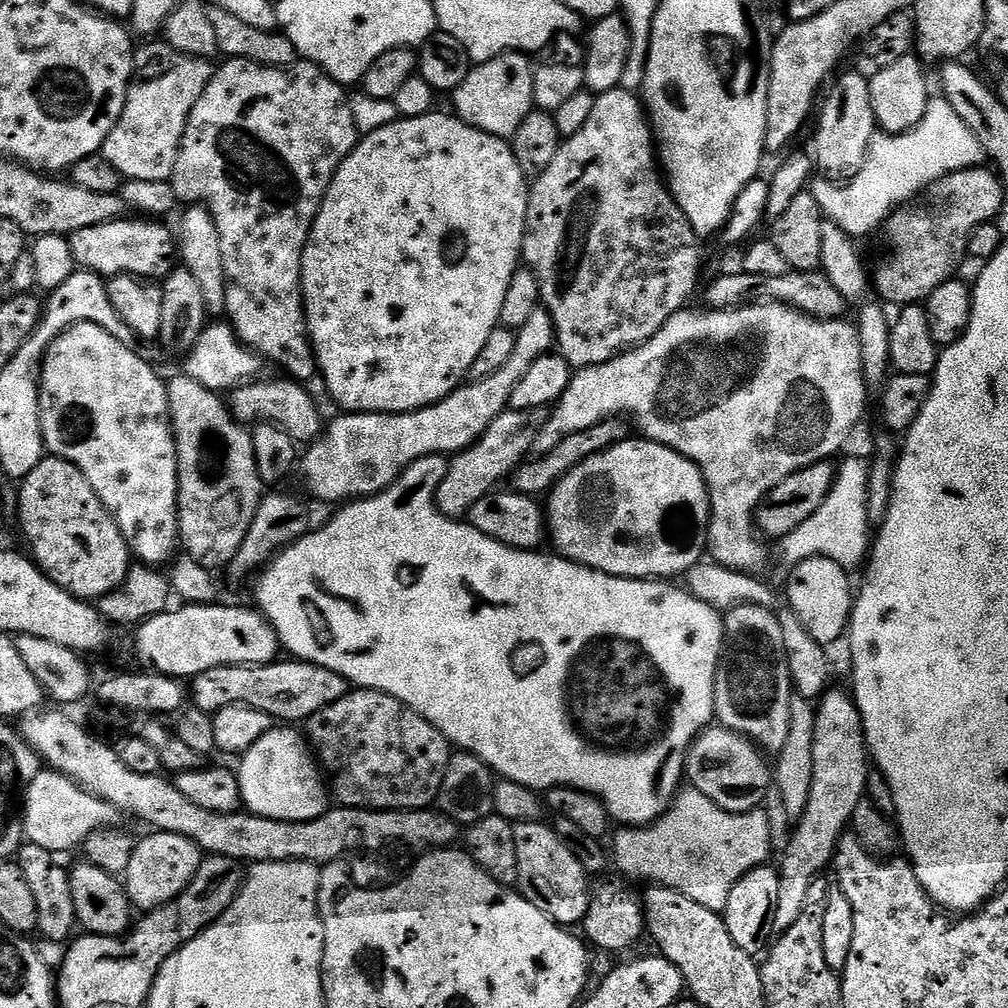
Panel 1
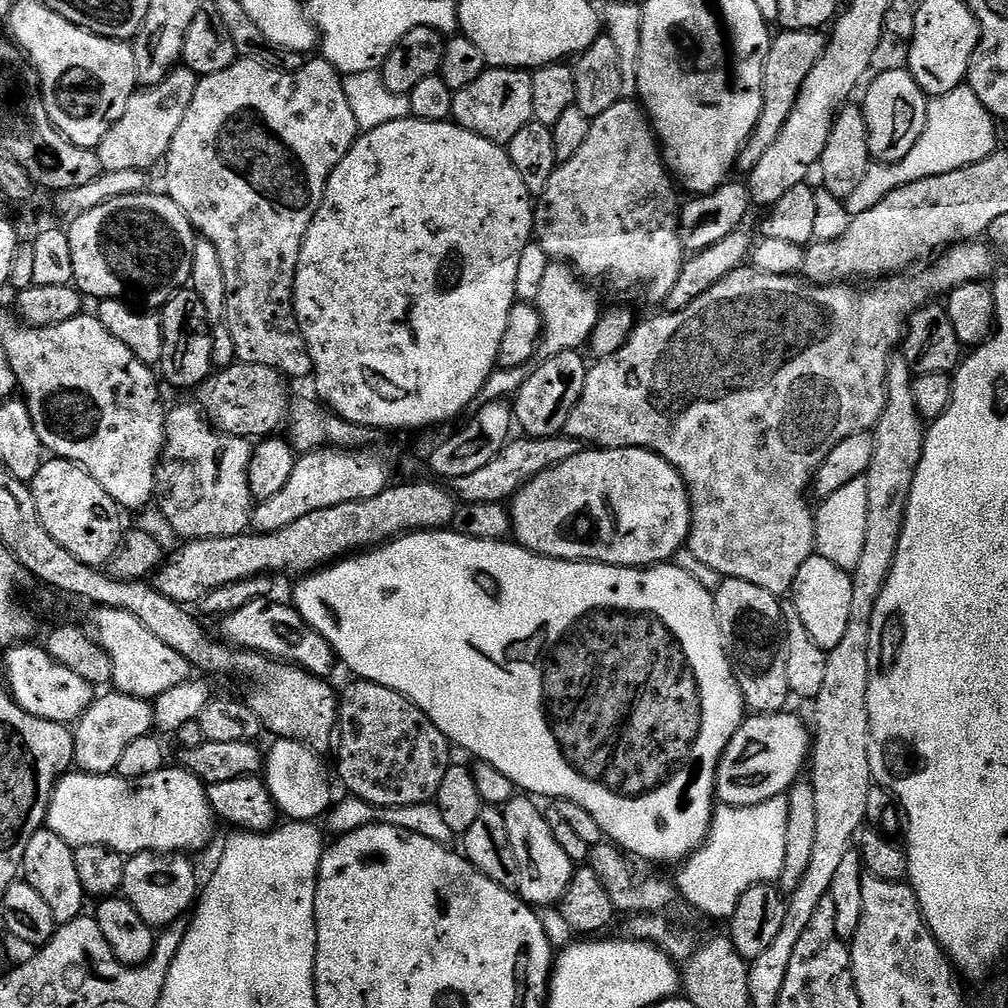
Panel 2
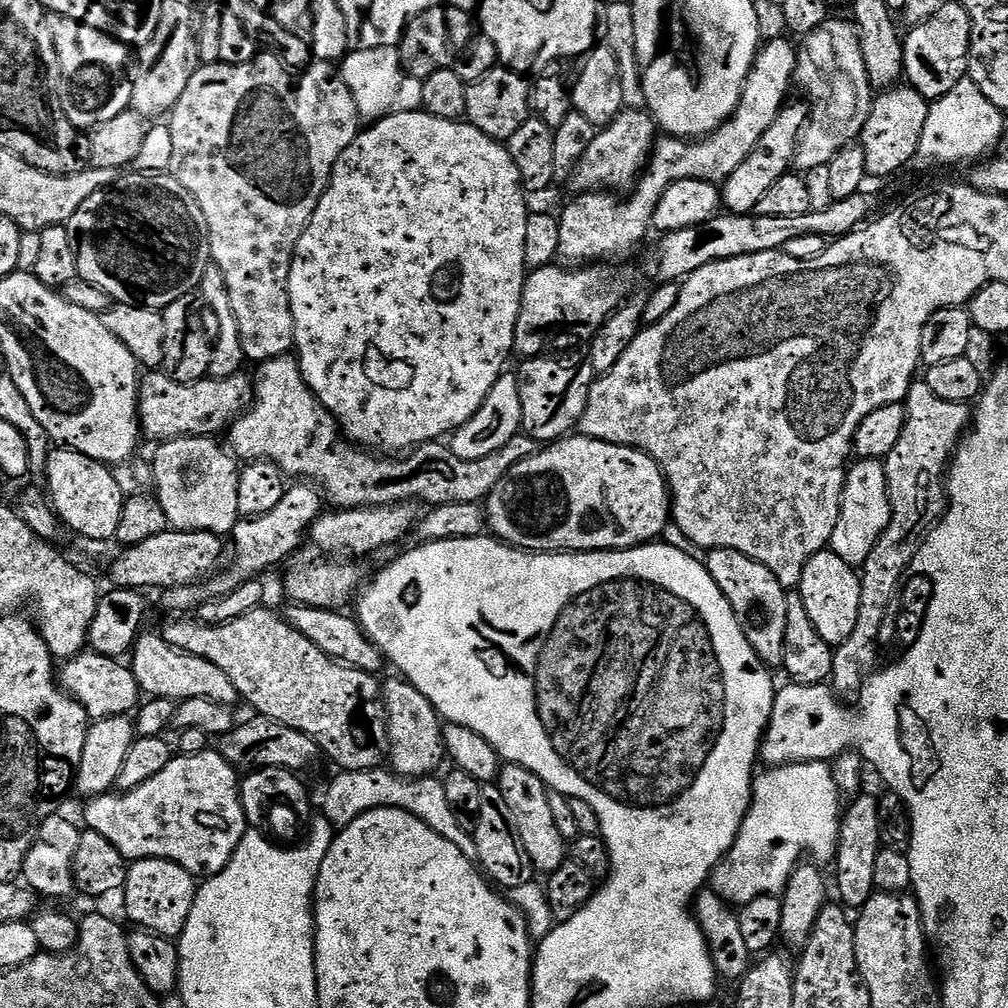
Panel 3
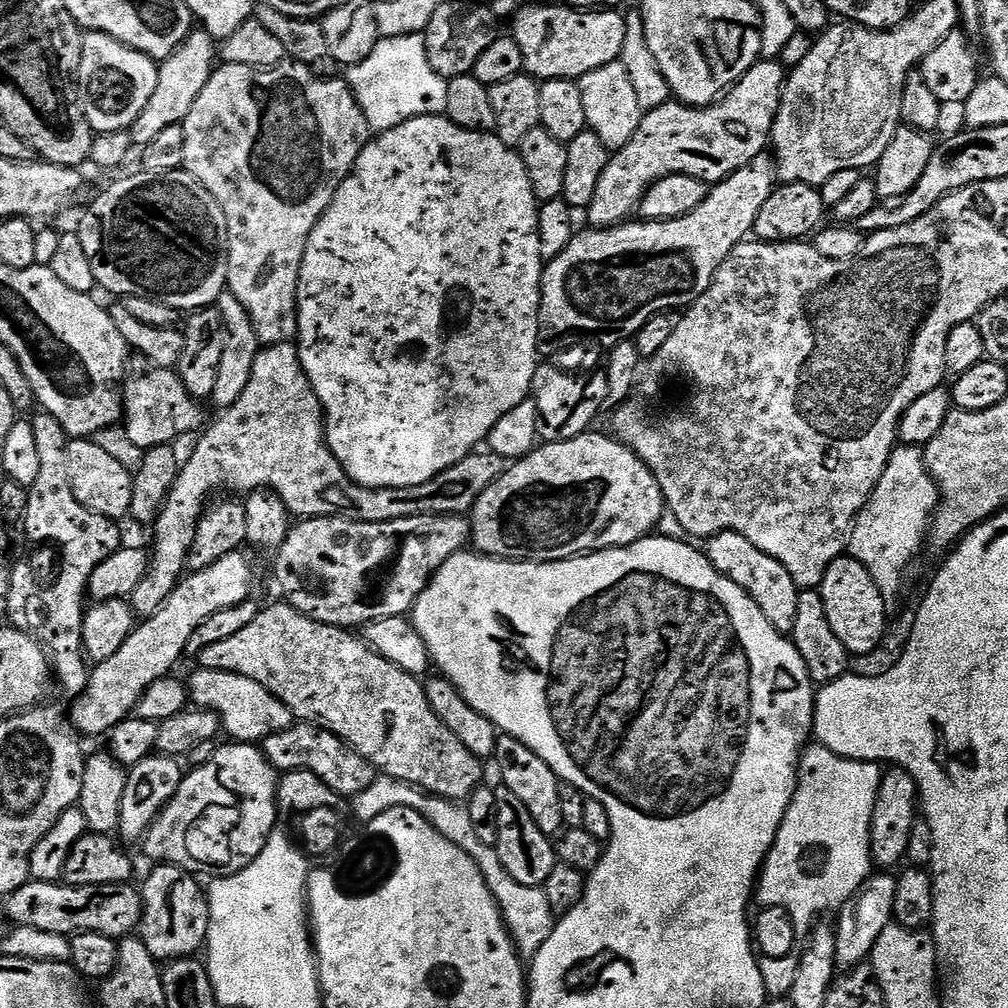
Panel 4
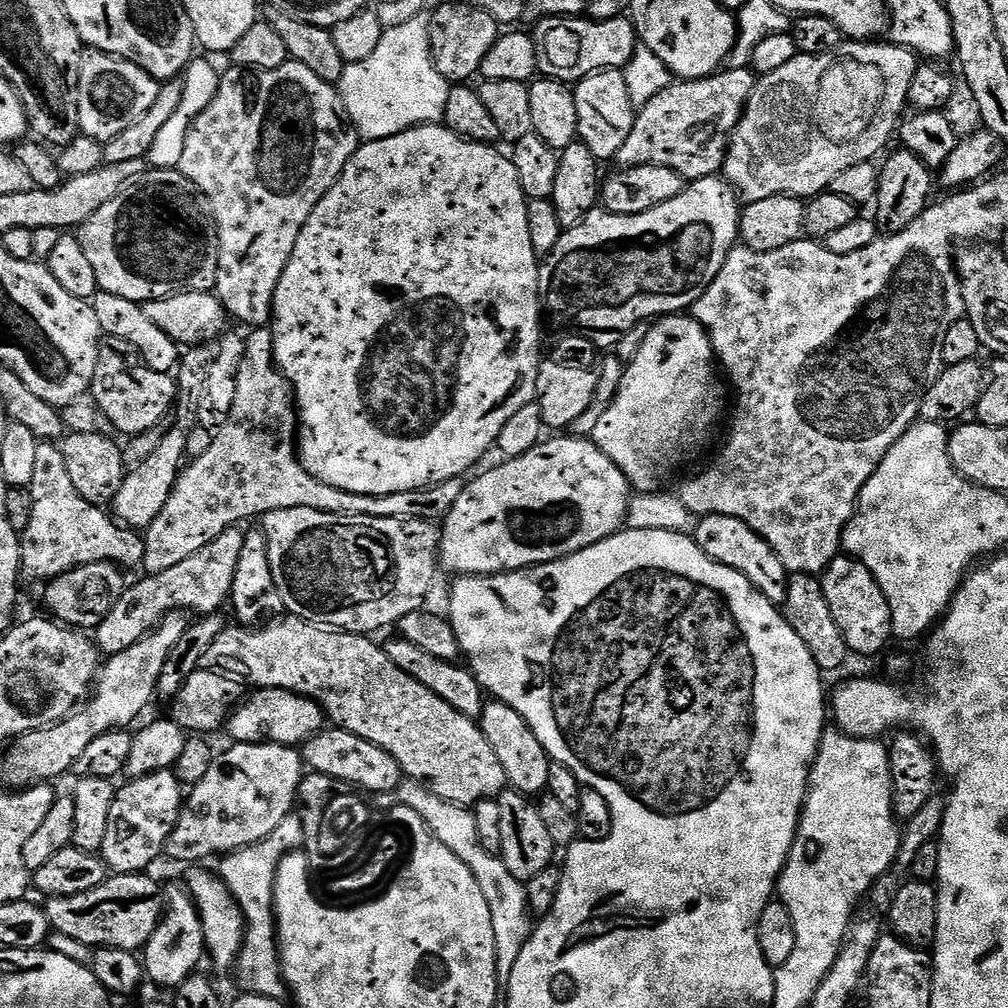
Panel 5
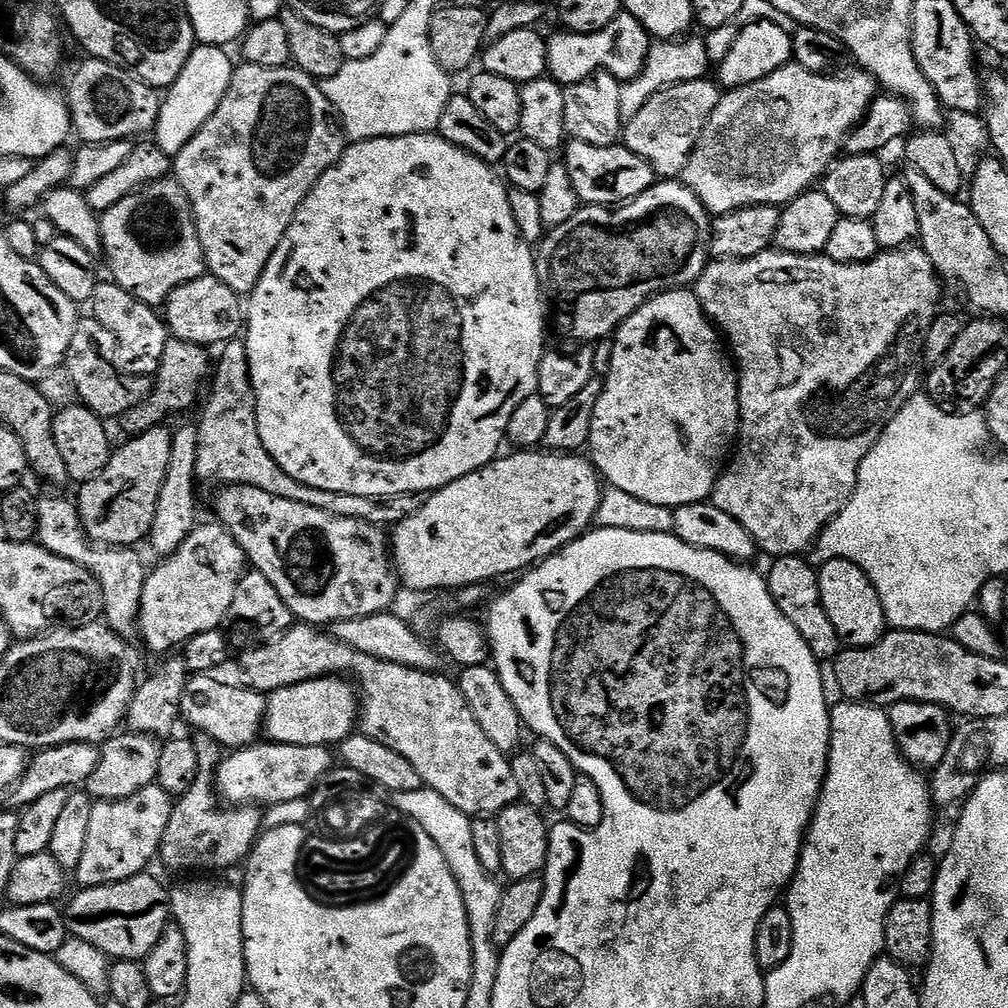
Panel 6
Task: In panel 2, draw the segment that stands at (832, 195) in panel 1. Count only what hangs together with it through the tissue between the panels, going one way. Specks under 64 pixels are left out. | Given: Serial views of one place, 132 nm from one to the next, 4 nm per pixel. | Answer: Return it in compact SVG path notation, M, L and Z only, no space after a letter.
M961 86L950 90L950 94L929 99L926 126L922 130L922 138L914 142L914 150L893 164L869 163L866 178L862 178L858 190L847 198L848 213L851 216L862 214L878 206L878 202L882 202L882 198L886 198L886 194L895 188L918 182L925 175L950 174L950 170L982 162L997 151L996 127L997 121L985 110L982 102L978 102L978 94L974 94L972 88Z

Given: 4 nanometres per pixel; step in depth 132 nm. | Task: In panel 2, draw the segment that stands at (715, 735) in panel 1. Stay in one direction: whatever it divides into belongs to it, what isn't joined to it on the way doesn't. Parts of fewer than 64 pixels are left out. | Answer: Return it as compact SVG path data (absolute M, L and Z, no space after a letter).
M792 710L760 714L745 719L740 729L730 738L728 749L716 768L716 794L721 805L745 808L766 802L775 796L784 796L801 779L810 760L814 743L810 728L803 724Z

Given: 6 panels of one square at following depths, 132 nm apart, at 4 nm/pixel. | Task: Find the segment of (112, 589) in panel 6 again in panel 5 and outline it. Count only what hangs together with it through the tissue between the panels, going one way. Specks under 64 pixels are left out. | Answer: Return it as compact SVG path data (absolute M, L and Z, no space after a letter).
M41 442L36 451L34 461L34 478L30 485L34 506L30 510L30 522L26 530L20 533L20 571L32 580L47 582L56 579L58 570L79 568L82 564L93 564L107 560L121 569L129 570L144 562L144 537L139 531L129 530L117 522L101 505L91 504L78 490L74 490L74 482L70 479L70 470L66 470L66 458L63 447L56 442Z

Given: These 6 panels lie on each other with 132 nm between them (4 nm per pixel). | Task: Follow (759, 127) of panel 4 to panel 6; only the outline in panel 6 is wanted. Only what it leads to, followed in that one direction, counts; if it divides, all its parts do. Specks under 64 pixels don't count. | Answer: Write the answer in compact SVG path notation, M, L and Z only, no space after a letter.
M711 79L688 80L660 91L646 102L625 125L622 138L625 147L647 161L663 179L677 179L684 173L689 156L696 148L704 128L720 105L722 90Z

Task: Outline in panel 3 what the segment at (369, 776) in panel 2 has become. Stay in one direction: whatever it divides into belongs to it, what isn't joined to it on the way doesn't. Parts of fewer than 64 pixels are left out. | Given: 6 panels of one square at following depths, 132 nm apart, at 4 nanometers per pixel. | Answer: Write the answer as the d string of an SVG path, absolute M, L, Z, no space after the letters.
M395 679L389 682L387 692L363 705L363 719L365 716L369 726L377 732L395 775L401 778L431 777L446 760L446 740L442 732L440 736L441 725L431 704L425 702L416 689L403 679Z

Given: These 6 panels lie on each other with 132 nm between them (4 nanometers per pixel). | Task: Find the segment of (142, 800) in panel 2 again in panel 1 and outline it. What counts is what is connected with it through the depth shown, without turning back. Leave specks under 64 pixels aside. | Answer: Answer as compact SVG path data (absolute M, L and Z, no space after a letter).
M41 770L25 791L24 835L27 843L42 846L57 854L79 849L84 839L95 830L117 823L118 810L110 802L87 792L81 784L64 776L61 772Z

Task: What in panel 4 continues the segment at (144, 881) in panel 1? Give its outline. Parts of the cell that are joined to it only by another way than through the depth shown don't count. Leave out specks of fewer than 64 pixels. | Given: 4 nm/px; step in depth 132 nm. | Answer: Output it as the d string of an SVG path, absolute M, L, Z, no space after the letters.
M160 864L148 876L148 881L142 884L144 897L144 917L140 920L138 929L139 939L143 940L146 950L157 962L183 960L197 955L196 951L205 947L208 938L208 897L205 889L195 875L177 868L174 864Z

